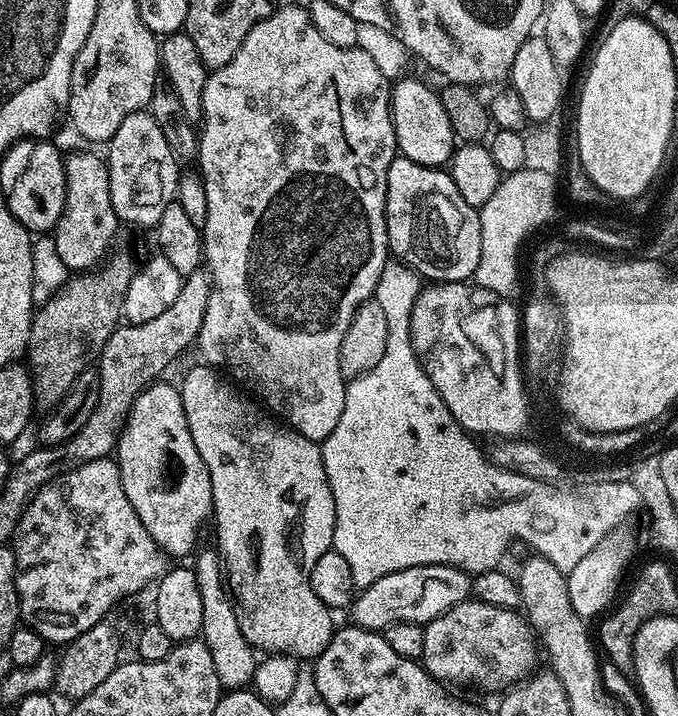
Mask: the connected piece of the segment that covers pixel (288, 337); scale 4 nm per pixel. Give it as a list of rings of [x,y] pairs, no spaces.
[[[280,6],[274,14],[270,14],[270,18],[258,22],[258,26],[246,34],[238,54],[234,54],[225,68],[209,71],[208,81],[202,90],[198,139],[198,172],[204,181],[206,201],[209,203],[202,231],[204,260],[214,285],[200,330],[199,359],[217,370],[228,368],[227,375],[233,381],[241,380],[249,384],[264,399],[263,407],[273,417],[279,418],[298,434],[323,442],[334,426],[338,426],[338,418],[342,418],[342,406],[346,402],[346,378],[340,372],[342,338],[357,306],[373,299],[380,272],[390,260],[386,230],[386,174],[390,162],[398,155],[392,125],[390,80],[378,70],[377,63],[366,51],[326,42],[308,17],[307,7]]]

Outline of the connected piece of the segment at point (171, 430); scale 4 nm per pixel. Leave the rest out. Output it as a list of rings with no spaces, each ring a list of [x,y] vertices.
[[[153,382],[136,396],[136,401],[124,419],[120,436],[116,439],[114,459],[120,471],[122,490],[126,490],[130,506],[134,506],[134,514],[142,518],[142,526],[146,526],[150,538],[154,538],[161,552],[175,558],[186,555],[188,551],[191,553],[197,547],[198,528],[207,516],[209,519],[213,515],[212,487],[206,462],[202,462],[198,446],[194,446],[194,438],[190,438],[179,387],[175,383],[164,383]]]

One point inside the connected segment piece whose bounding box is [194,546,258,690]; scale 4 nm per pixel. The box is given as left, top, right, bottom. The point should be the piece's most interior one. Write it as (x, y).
(234, 658)

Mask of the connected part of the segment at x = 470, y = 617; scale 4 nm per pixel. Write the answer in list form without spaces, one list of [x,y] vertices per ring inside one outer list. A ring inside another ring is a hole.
[[[475,598],[467,599],[463,604],[455,605],[449,609],[448,612],[442,613],[440,617],[434,618],[428,624],[423,625],[424,630],[424,654],[422,657],[422,663],[424,669],[430,673],[431,676],[436,677],[441,682],[447,682],[447,680],[493,680],[496,684],[504,684],[503,686],[511,686],[524,679],[533,671],[534,665],[532,663],[536,660],[536,648],[538,652],[538,646],[532,642],[529,627],[526,625],[526,620],[519,611],[511,608],[499,608],[498,606],[490,606],[484,604],[481,600]]]

